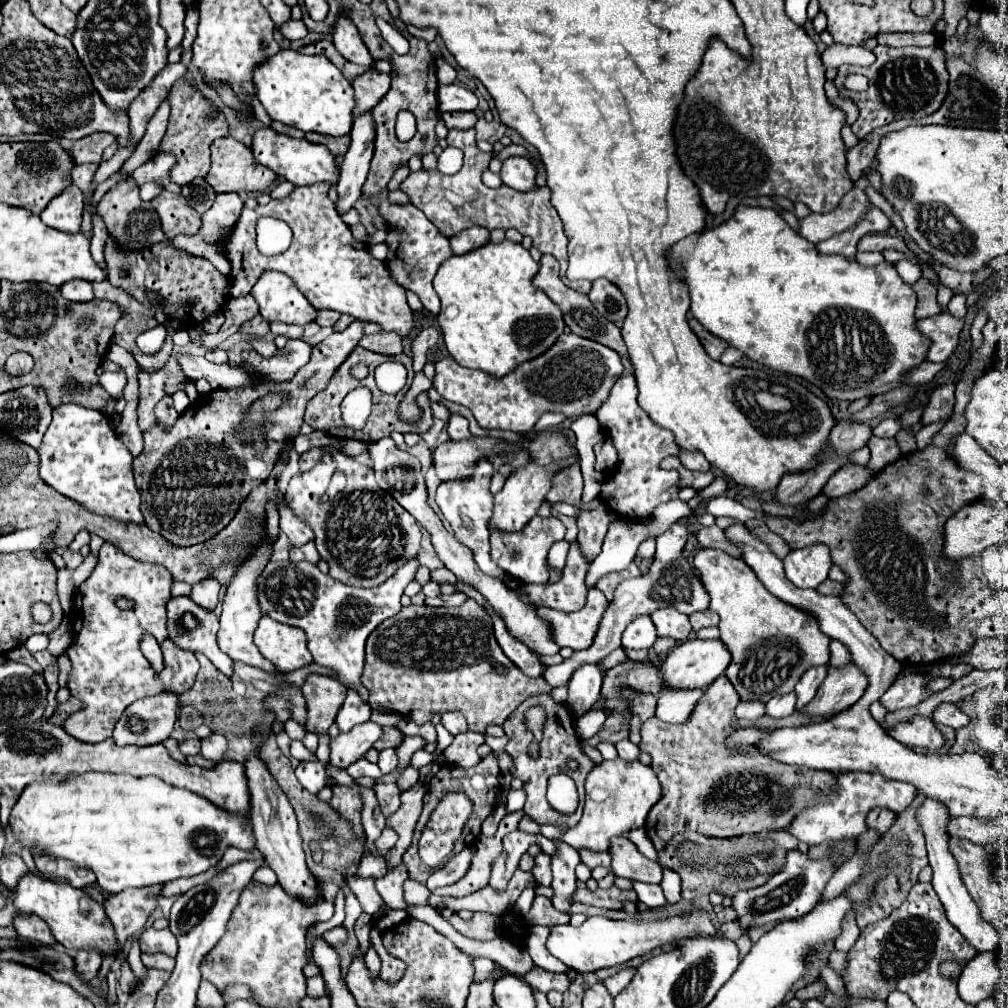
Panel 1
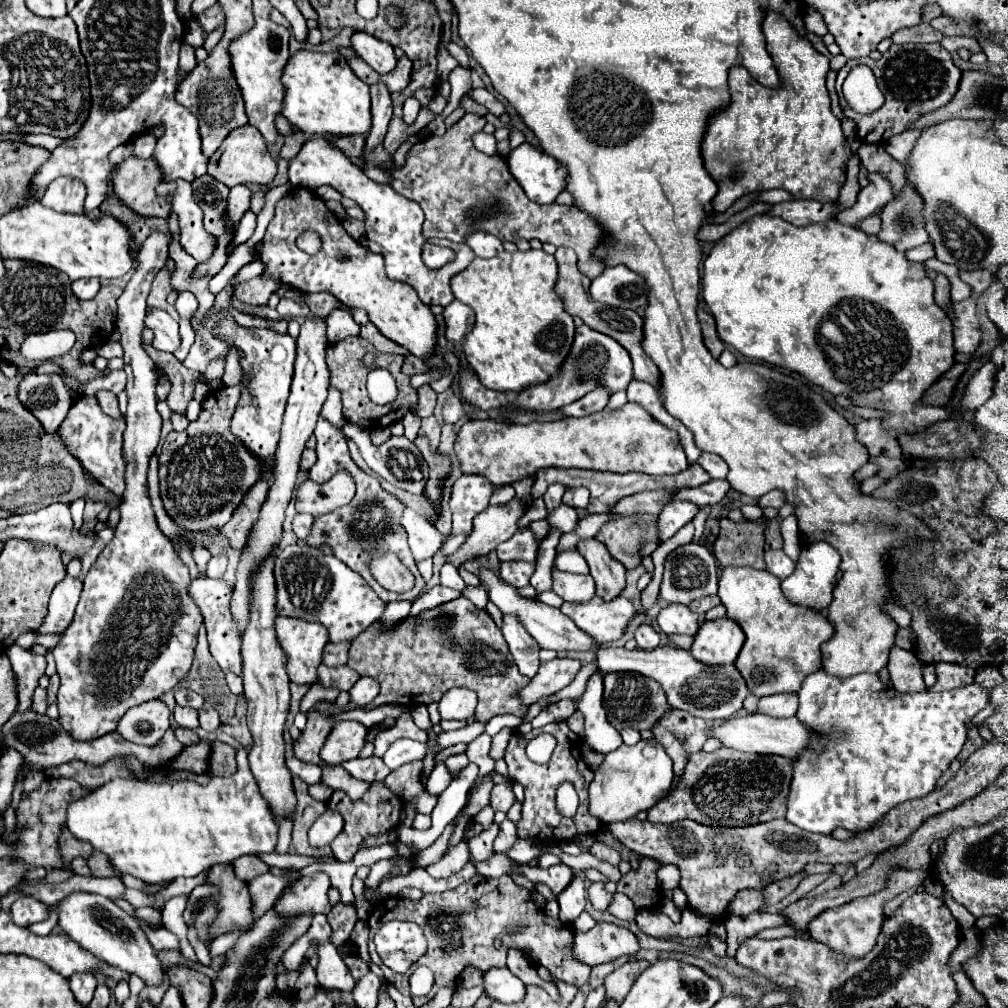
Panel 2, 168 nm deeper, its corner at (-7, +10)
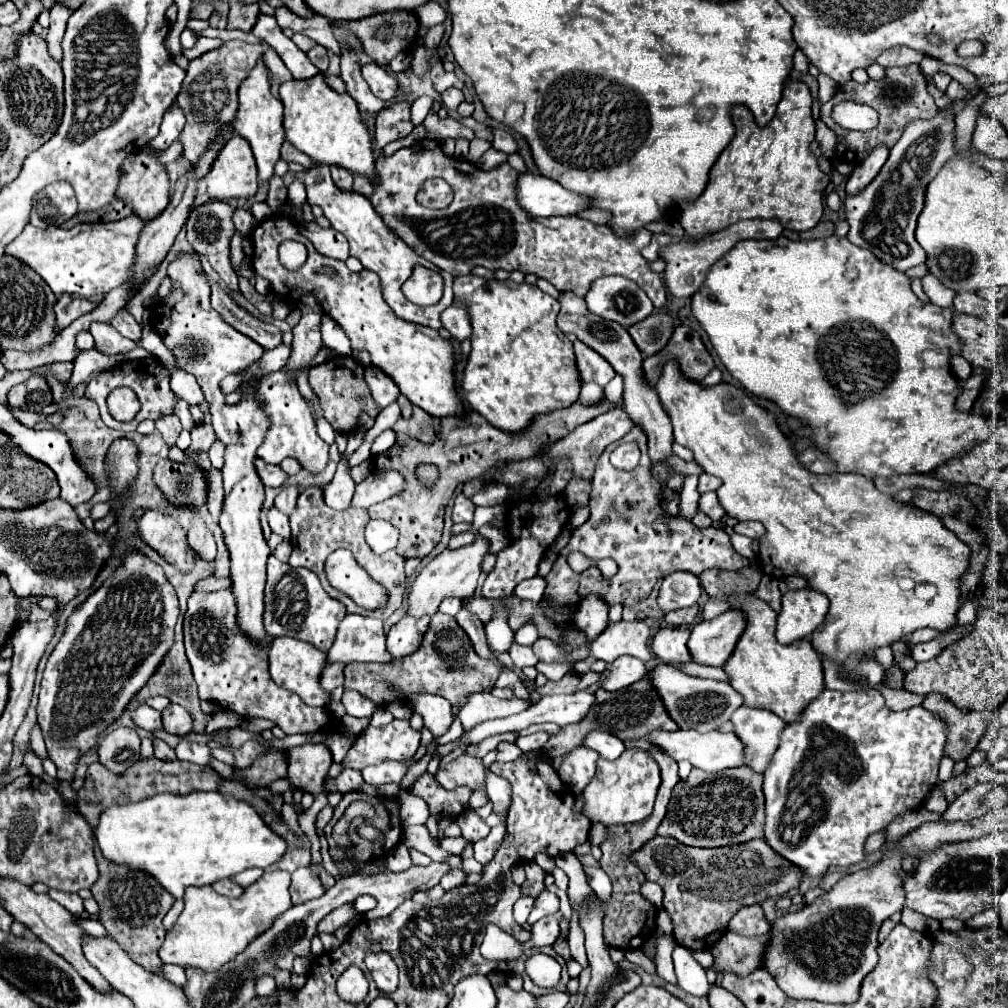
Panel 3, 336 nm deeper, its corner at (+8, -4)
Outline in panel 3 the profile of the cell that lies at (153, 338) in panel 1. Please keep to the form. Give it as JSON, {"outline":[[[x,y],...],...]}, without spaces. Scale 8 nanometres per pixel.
{"outline":[[[95,322],[89,332],[93,334],[95,338],[95,348],[107,356],[115,356],[115,354],[127,354],[131,352],[133,348],[141,346],[139,342],[133,342],[125,336],[121,336],[111,324],[105,324],[105,322]]]}

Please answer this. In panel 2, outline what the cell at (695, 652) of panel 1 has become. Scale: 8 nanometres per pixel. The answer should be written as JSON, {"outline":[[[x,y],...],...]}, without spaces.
{"outline":[[[720,616],[716,620],[702,622],[690,652],[704,664],[732,664],[744,640],[746,638],[738,622],[730,620],[728,616]]]}

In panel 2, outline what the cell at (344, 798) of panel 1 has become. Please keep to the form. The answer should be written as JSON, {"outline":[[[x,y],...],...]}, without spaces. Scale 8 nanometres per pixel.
{"outline":[[[372,782],[368,792],[360,800],[350,800],[346,796],[346,792],[334,792],[328,806],[340,810],[344,816],[344,822],[346,822],[344,830],[330,844],[332,852],[334,852],[336,860],[350,862],[352,856],[360,850],[362,842],[368,836],[380,836],[380,834],[386,834],[386,832],[396,830],[400,826],[400,814],[404,810],[404,800],[400,796],[396,796],[392,790],[388,790],[384,782]]]}

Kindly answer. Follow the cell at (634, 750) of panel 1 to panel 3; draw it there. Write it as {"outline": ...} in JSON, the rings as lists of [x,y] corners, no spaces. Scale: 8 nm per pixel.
{"outline":[[[595,730],[593,734],[587,734],[583,744],[587,748],[599,752],[599,756],[605,760],[617,760],[625,750],[625,744],[619,738],[615,738],[609,732],[599,732],[599,730]]]}

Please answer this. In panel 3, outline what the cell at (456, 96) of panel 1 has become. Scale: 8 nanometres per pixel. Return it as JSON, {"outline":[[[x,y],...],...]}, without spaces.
{"outline":[[[491,128],[491,132],[493,132],[493,148],[495,150],[501,150],[505,154],[517,152],[517,144],[509,132],[505,132],[503,128]]]}

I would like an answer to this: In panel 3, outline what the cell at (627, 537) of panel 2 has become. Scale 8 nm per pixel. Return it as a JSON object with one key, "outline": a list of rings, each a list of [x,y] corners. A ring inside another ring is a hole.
{"outline":[[[639,426],[621,438],[617,444],[637,442],[641,450],[641,460],[635,470],[625,472],[617,470],[609,462],[609,454],[617,448],[615,444],[609,446],[601,458],[597,460],[597,470],[593,476],[593,490],[591,490],[591,516],[585,524],[573,530],[569,544],[559,552],[557,562],[553,564],[551,572],[547,574],[547,588],[545,594],[551,594],[557,602],[577,606],[589,592],[601,594],[607,604],[637,604],[639,600],[647,598],[653,590],[657,578],[673,574],[677,570],[687,570],[693,574],[701,574],[707,568],[723,568],[723,570],[739,570],[749,564],[747,558],[739,556],[729,536],[721,528],[697,528],[689,520],[667,516],[661,510],[661,492],[663,486],[651,478],[651,462],[647,454],[647,436]],[[571,552],[581,552],[593,562],[601,558],[613,558],[619,564],[619,572],[607,580],[601,576],[597,566],[589,566],[585,572],[573,572],[567,564],[567,556]]]}

